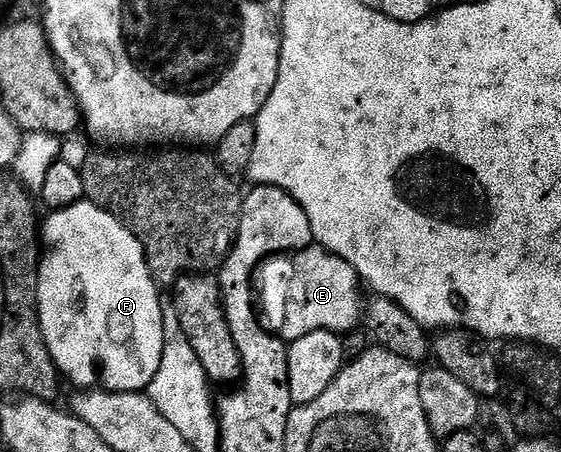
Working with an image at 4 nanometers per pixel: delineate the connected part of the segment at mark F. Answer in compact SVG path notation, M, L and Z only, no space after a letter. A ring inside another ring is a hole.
M89 200L55 209L50 215L46 222L50 251L38 266L36 317L57 373L78 386L86 386L82 388L101 388L116 394L145 391L152 376L156 376L156 368L160 368L166 341L162 323L164 302L158 299L159 287L150 273L138 235L122 219Z

